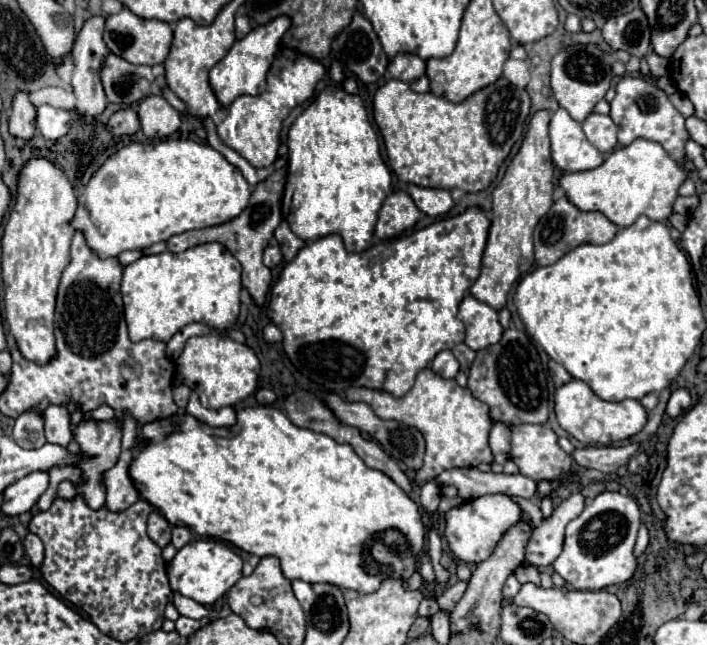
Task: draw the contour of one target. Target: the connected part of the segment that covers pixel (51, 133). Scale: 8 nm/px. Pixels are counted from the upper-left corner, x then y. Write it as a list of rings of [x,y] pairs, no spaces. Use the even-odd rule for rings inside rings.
[[[51,105],[37,107],[37,129],[45,139],[59,139],[69,131],[71,113],[63,109],[55,109]]]

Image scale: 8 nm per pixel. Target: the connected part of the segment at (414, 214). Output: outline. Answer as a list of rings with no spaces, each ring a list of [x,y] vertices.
[[[395,191],[385,199],[379,211],[375,235],[379,239],[397,237],[403,231],[411,229],[419,221],[419,217],[421,217],[421,211],[419,209],[415,211],[413,199],[405,191]]]

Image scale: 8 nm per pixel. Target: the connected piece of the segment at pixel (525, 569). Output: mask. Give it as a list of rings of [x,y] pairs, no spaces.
[[[523,563],[521,567],[515,569],[515,577],[519,579],[519,583],[525,583],[525,581],[533,581],[535,585],[539,585],[539,569],[535,565],[529,565],[529,563]]]

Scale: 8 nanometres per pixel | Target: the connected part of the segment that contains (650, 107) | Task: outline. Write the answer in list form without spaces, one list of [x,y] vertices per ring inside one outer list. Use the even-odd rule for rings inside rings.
[[[625,75],[617,83],[617,95],[611,101],[611,119],[619,125],[619,143],[629,145],[635,139],[657,141],[675,161],[683,163],[685,143],[689,133],[685,129],[685,117],[671,105],[669,97],[641,75]]]

